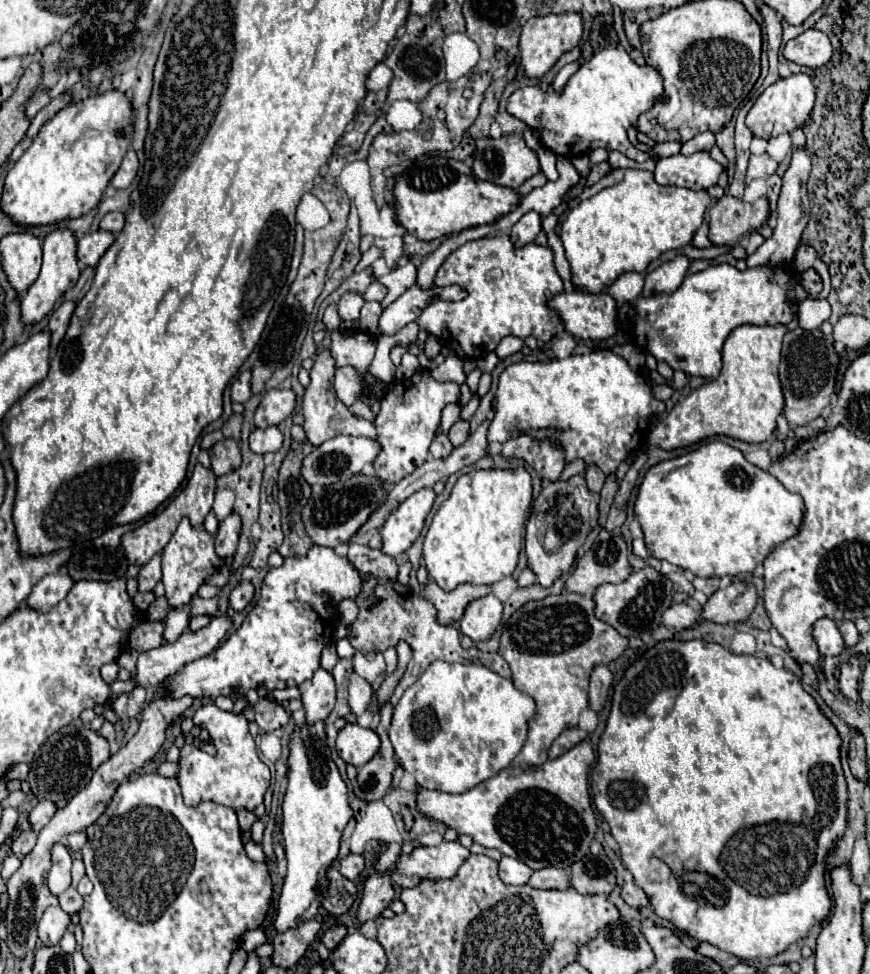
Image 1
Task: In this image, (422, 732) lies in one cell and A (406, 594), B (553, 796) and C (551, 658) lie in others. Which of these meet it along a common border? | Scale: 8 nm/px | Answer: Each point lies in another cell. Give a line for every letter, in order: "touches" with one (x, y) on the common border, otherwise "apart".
A: touches (423, 672)
B: touches (463, 791)
C: touches (530, 721)

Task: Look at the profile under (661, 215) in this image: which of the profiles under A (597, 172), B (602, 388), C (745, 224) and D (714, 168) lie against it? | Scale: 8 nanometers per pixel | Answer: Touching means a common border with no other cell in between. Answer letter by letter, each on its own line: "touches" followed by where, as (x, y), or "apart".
A: touches (598, 180)
B: apart
C: touches (708, 210)
D: touches (675, 185)

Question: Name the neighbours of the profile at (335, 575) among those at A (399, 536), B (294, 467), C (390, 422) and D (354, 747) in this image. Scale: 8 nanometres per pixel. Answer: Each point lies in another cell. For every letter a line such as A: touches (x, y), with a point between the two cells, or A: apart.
A: apart
B: touches (299, 555)
C: apart
D: apart

